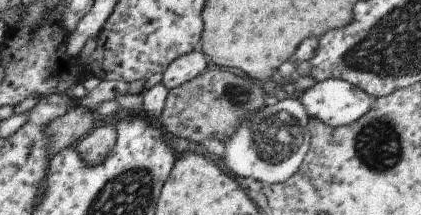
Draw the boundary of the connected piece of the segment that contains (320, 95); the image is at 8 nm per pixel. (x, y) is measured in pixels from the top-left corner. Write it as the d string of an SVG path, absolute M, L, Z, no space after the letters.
M342 79L317 82L299 98L309 117L331 127L349 125L363 117L373 105L374 97Z

